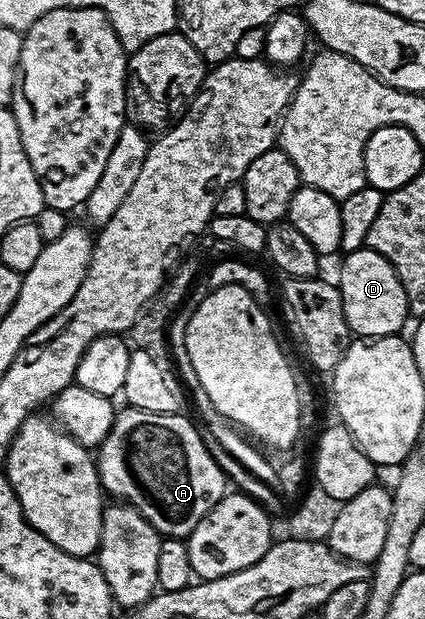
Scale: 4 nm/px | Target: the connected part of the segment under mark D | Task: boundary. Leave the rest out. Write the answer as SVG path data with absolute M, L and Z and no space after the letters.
M365 245L358 251L346 252L342 258L337 286L345 309L345 321L351 332L365 339L400 334L404 330L403 322L409 319L409 312L405 289L401 289L401 281L393 265L389 265L381 253L370 251Z

